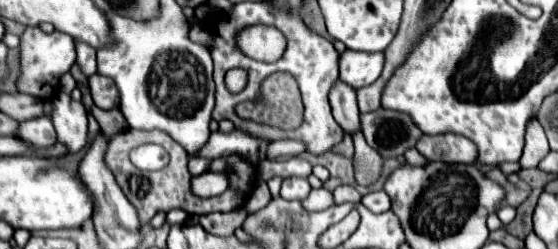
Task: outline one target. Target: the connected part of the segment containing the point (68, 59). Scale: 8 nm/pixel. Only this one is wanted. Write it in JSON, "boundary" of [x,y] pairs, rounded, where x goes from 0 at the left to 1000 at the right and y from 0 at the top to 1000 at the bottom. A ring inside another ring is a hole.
{"boundary":[[[52,104],[38,145],[38,313],[30,321],[34,369],[56,378],[73,402],[91,402],[106,369],[106,313],[134,257],[134,177],[120,137],[81,137],[70,104]]]}

